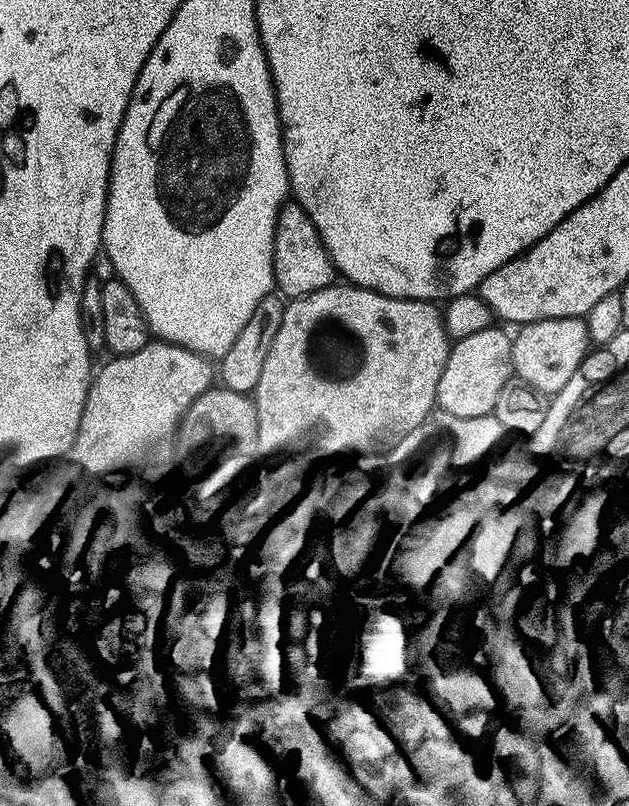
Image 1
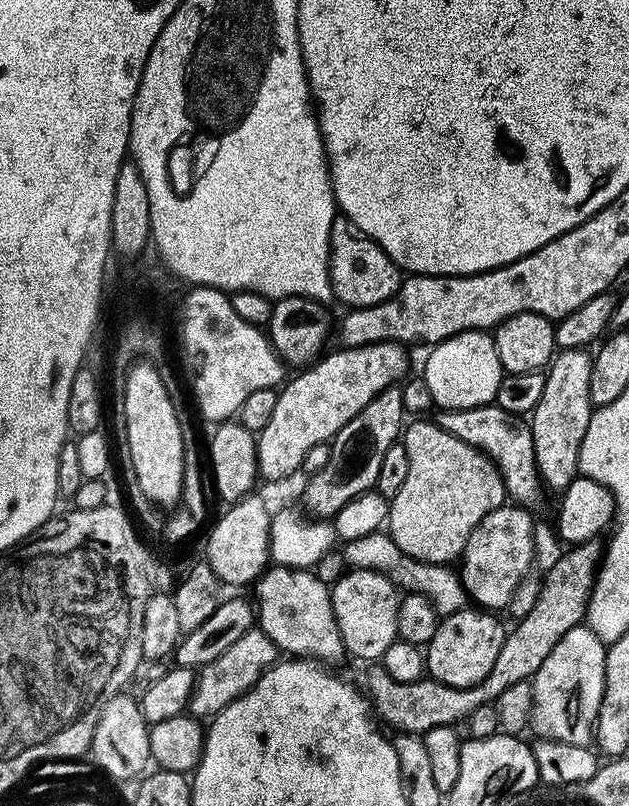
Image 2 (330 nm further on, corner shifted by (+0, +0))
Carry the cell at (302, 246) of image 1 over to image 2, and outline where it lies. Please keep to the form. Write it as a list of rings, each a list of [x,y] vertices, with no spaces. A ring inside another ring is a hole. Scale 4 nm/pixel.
[[[337,214],[332,223],[332,245],[328,255],[328,269],[332,279],[333,297],[337,301],[340,299],[342,303],[348,304],[344,306],[349,309],[365,308],[374,306],[378,302],[386,302],[399,290],[402,279],[401,268],[388,257],[386,250],[382,250],[382,246],[378,246],[378,242],[374,242],[366,234],[362,234],[362,230],[358,230],[358,226],[354,226],[354,222],[350,222],[348,217],[343,214]]]

